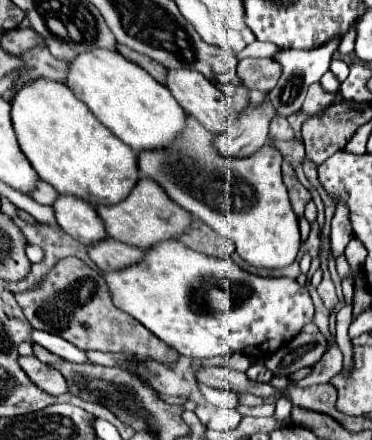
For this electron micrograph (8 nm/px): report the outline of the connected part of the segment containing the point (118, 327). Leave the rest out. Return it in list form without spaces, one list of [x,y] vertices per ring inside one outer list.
[[[78,257],[60,259],[36,289],[20,293],[16,295],[16,299],[34,329],[48,331],[62,339],[68,339],[80,349],[124,351],[138,357],[156,359],[168,367],[172,367],[178,361],[176,349],[164,345],[164,341],[160,341],[154,333],[144,329],[140,321],[128,317],[128,313],[124,313],[122,309],[116,309],[108,293],[104,275],[96,269],[90,269]]]

